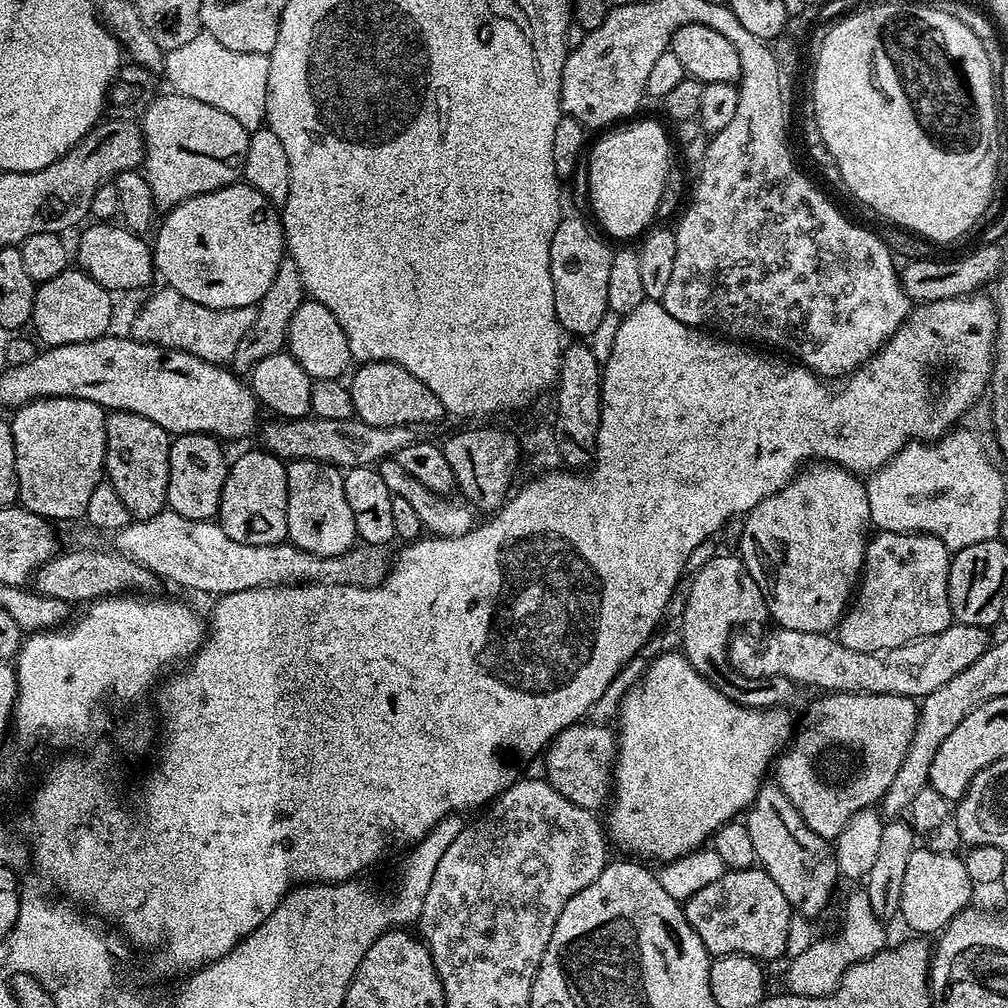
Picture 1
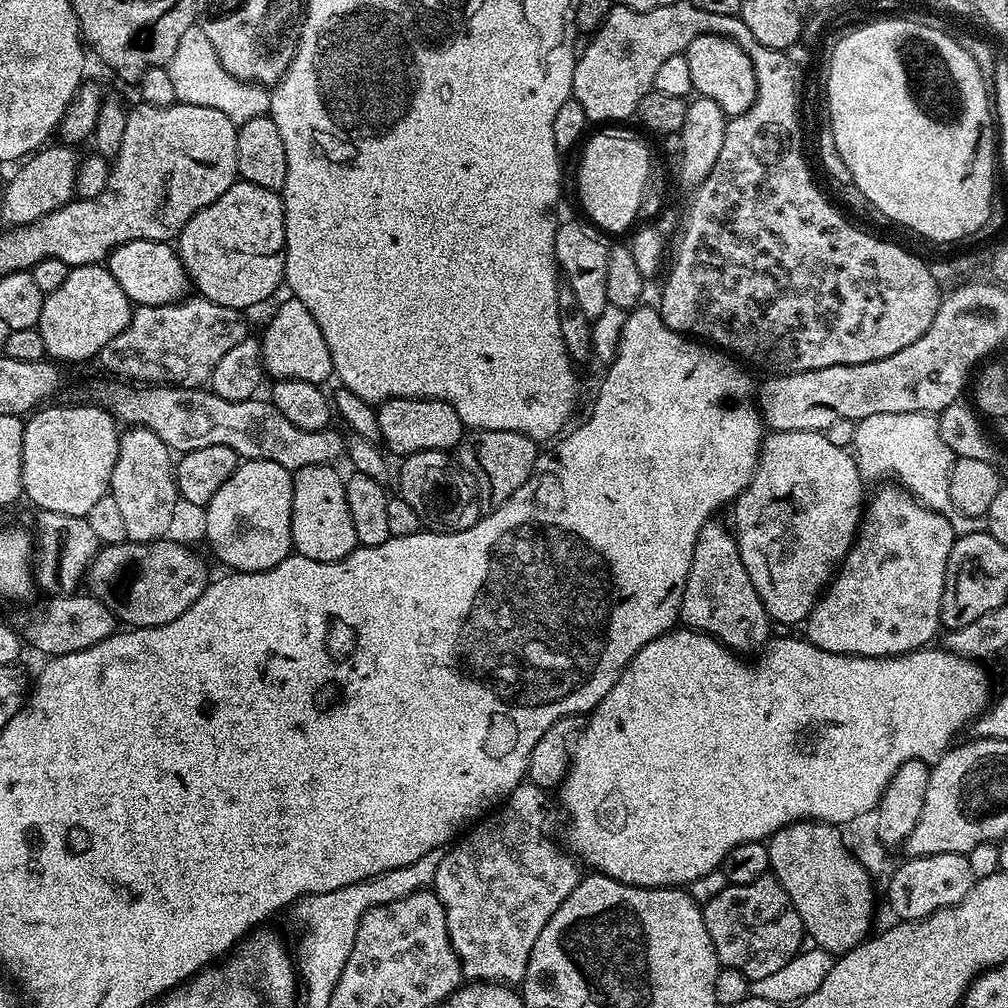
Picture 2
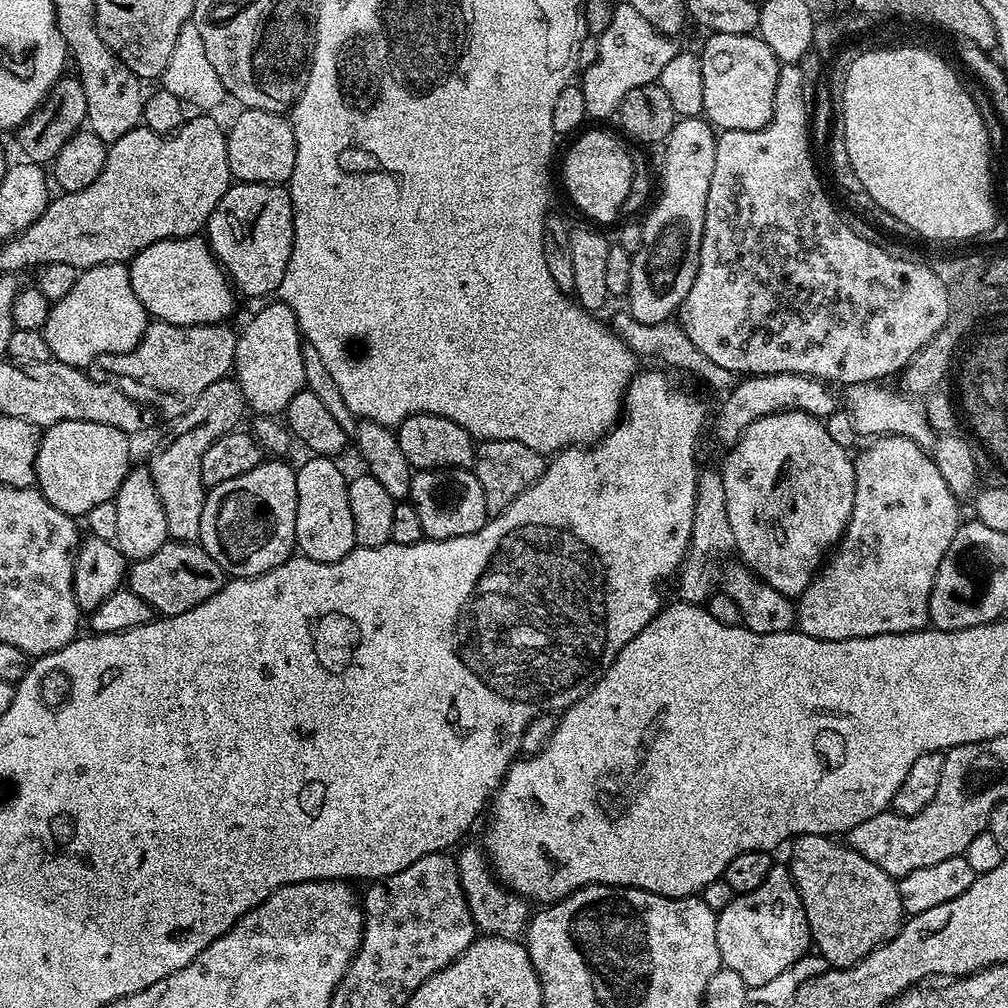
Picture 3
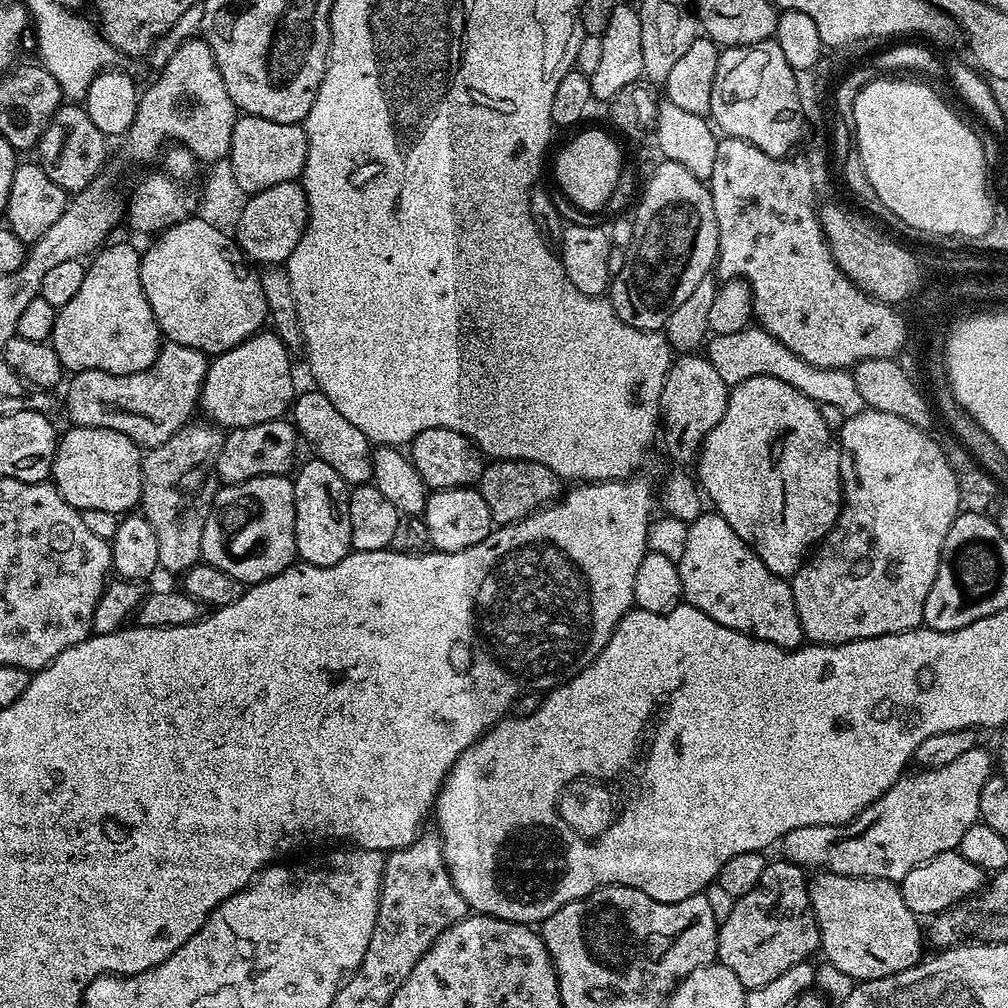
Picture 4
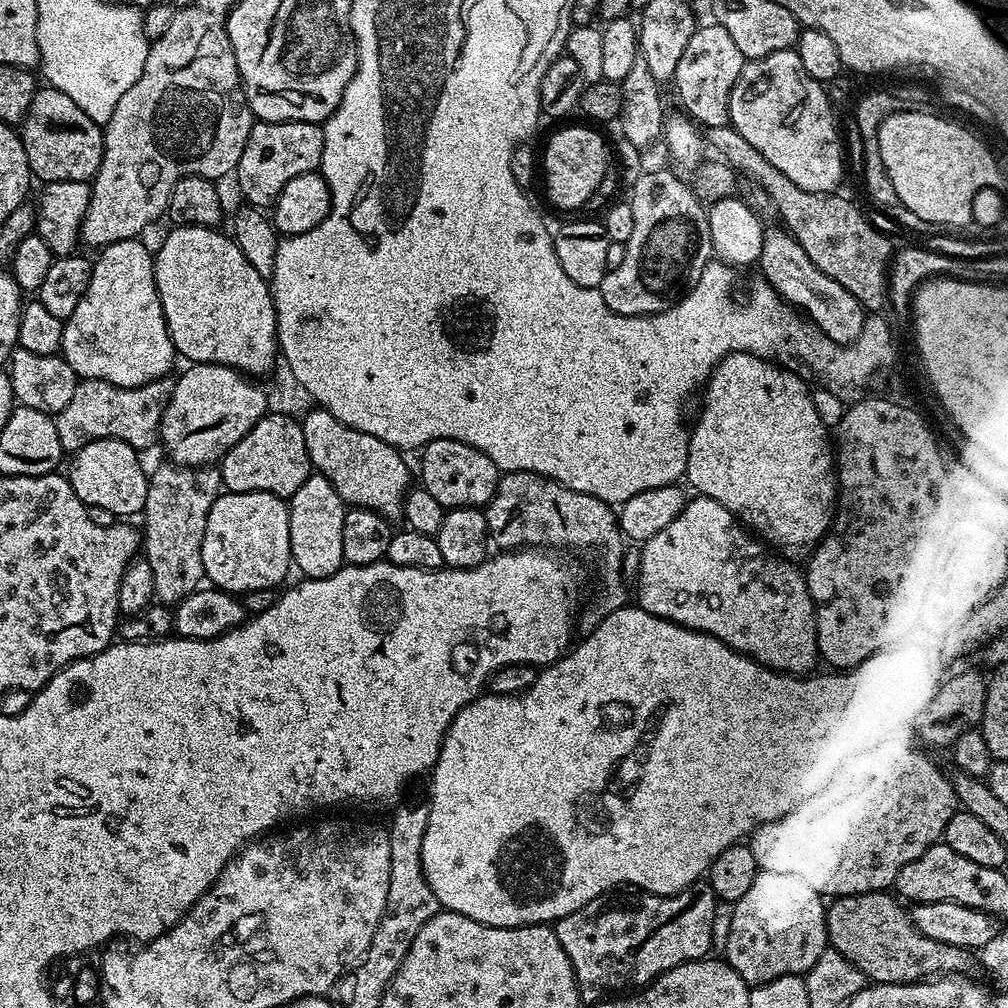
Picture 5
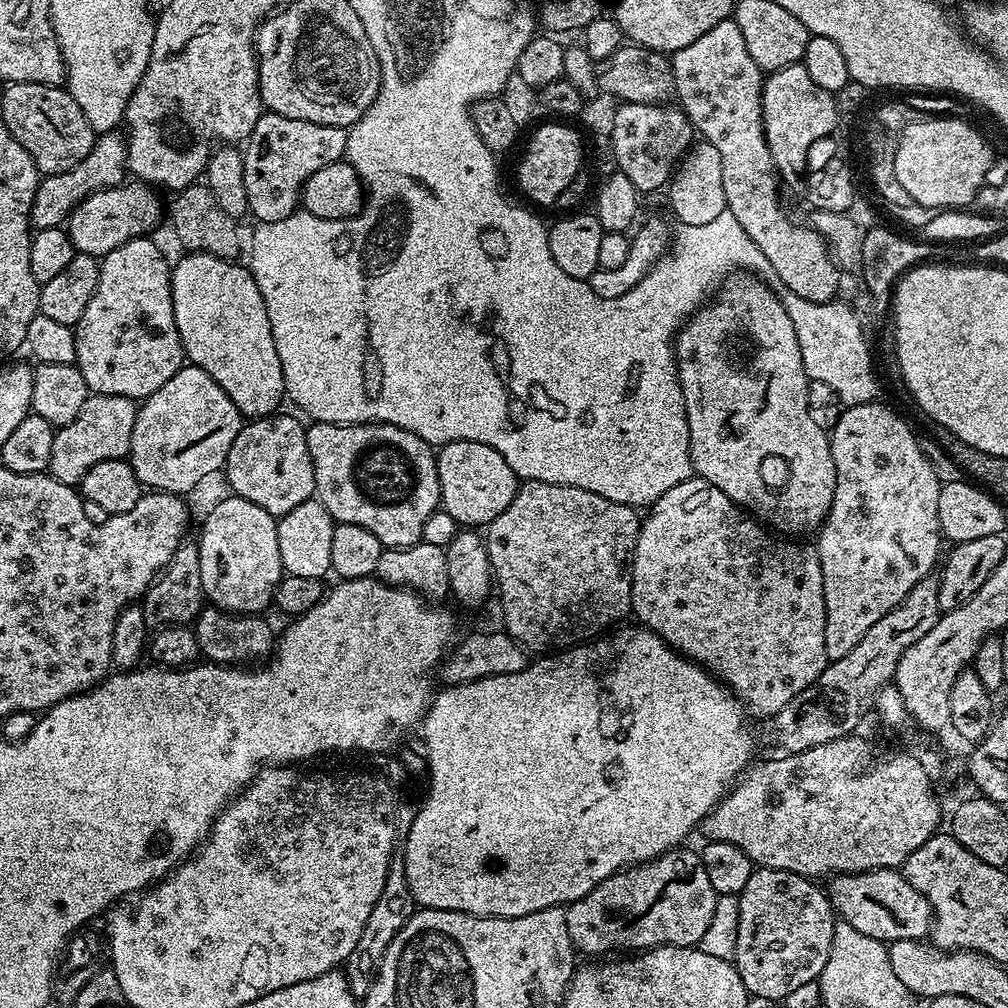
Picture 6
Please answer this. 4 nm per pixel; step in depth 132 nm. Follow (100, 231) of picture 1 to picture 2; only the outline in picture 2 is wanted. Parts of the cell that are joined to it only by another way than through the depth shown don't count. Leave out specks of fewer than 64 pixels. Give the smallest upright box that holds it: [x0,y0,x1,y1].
[106,240,190,306]

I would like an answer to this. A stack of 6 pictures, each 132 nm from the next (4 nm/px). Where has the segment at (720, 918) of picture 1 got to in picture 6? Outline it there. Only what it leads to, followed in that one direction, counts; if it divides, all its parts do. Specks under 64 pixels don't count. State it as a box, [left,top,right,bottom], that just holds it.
[734,867,838,1002]

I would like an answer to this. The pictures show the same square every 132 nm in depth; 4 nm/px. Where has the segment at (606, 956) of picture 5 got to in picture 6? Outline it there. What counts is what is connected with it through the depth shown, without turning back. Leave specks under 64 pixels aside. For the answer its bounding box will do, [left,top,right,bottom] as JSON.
[564,846,716,958]

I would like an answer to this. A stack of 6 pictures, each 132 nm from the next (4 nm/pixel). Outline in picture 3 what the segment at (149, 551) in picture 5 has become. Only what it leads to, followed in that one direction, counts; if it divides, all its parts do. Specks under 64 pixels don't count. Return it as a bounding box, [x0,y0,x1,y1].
[146,378,246,542]

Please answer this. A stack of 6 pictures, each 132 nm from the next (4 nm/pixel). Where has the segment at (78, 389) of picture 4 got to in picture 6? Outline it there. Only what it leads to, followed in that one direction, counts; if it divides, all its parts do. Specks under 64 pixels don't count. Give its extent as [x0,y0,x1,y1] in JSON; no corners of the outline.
[48,394,137,486]

